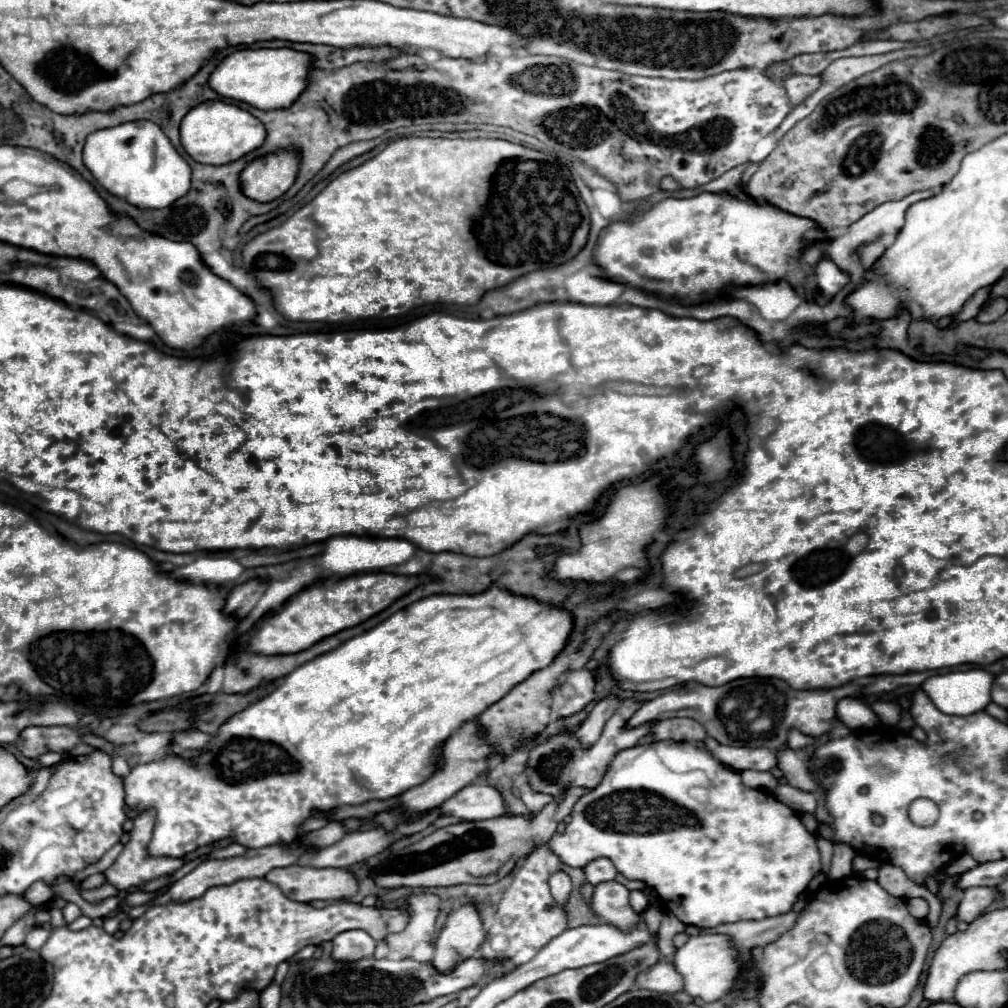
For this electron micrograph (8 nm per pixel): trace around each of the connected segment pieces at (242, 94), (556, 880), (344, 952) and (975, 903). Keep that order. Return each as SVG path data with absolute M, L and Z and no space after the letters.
M258 48L258 50L238 50L226 56L216 70L210 74L210 86L226 98L246 102L260 110L290 108L294 100L302 94L302 88L310 84L310 54L296 52L292 48Z
M564 872L552 874L550 876L550 890L552 890L552 896L554 896L556 904L566 908L566 902L568 902L570 892L572 892L572 882L570 882L568 874L564 874Z
M346 930L332 940L332 960L358 962L364 958L374 958L374 938L364 930Z
M968 888L958 906L958 918L966 924L974 922L994 900L994 888Z

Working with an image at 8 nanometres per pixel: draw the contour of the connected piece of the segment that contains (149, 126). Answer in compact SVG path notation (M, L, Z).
M150 120L126 122L92 132L84 144L84 164L110 194L138 208L166 208L190 190L188 162Z

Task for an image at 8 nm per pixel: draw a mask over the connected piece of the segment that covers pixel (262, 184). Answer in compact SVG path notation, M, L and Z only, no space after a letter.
M282 150L250 162L240 174L240 188L250 200L272 202L294 184L296 172L298 156Z

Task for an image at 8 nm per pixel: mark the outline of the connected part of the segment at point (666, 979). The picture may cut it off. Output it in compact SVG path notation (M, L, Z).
M660 962L660 964L652 966L648 972L640 974L636 978L636 986L648 988L654 992L676 994L676 992L682 992L682 976L678 976L678 972L670 964Z

